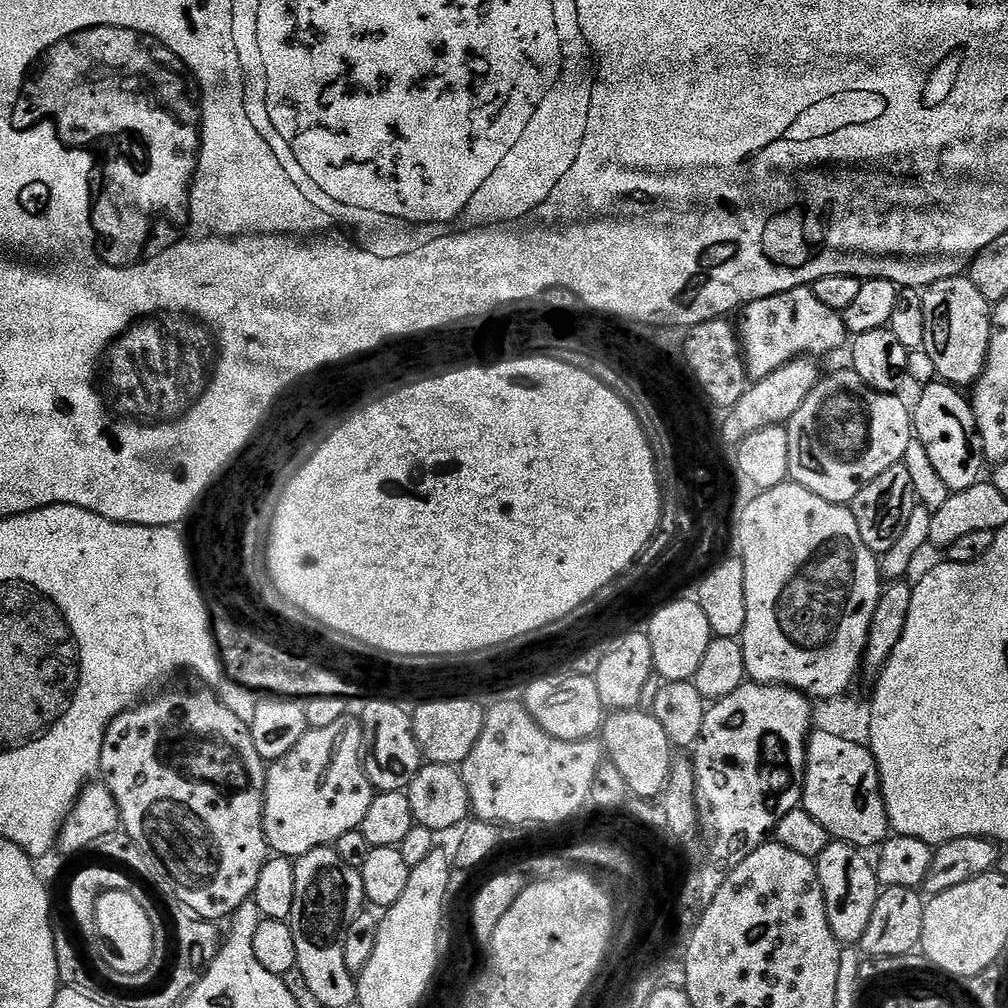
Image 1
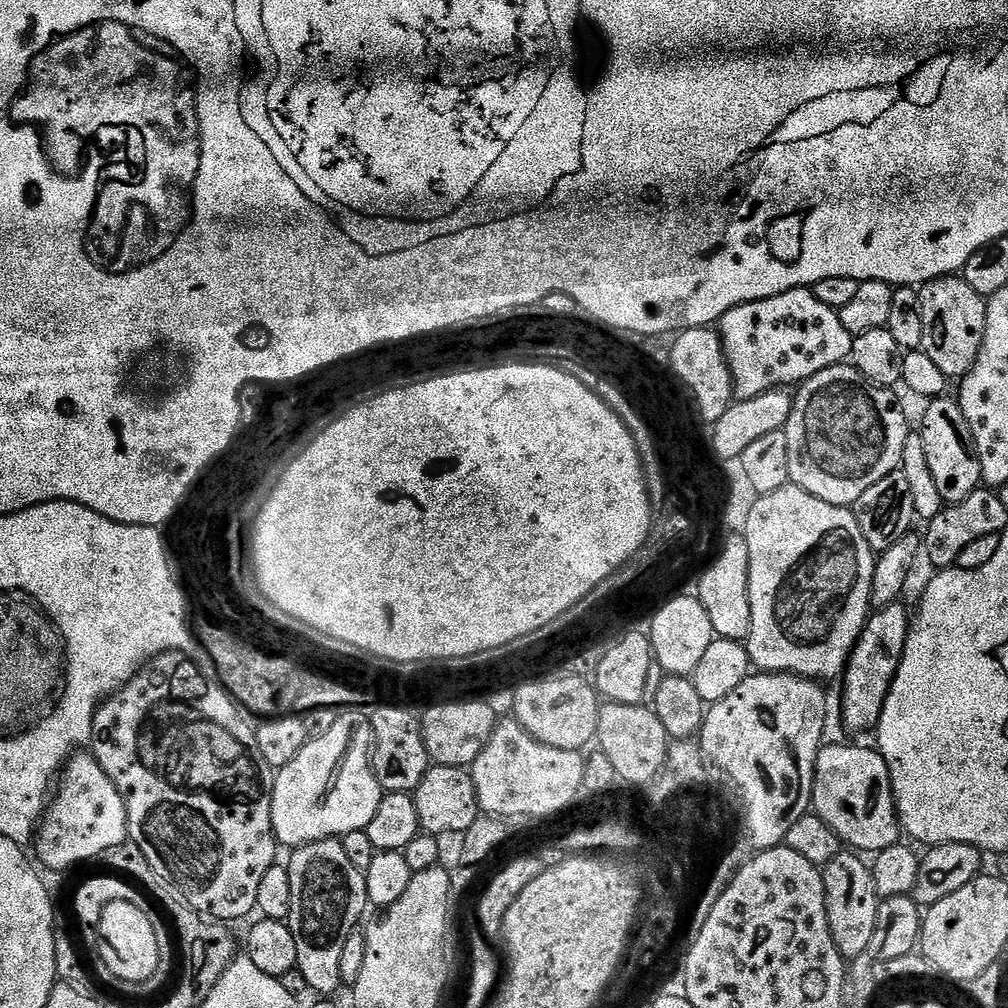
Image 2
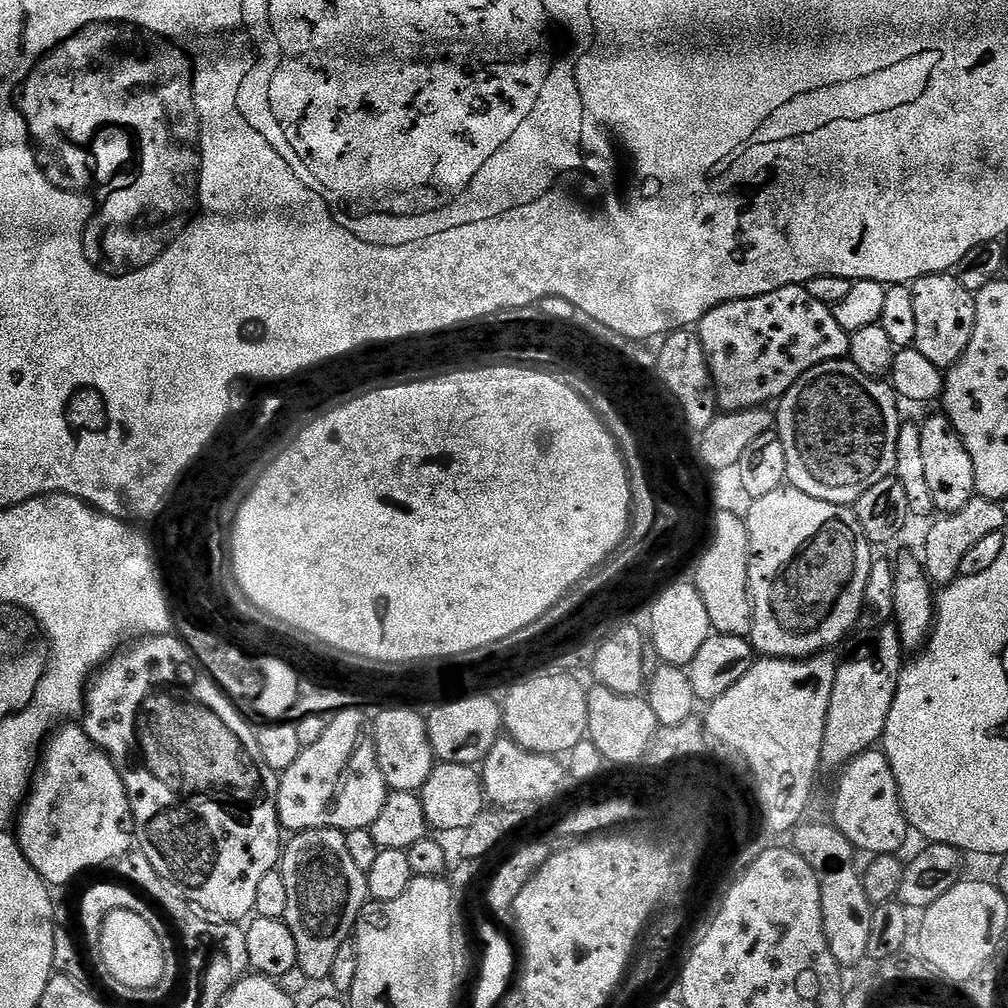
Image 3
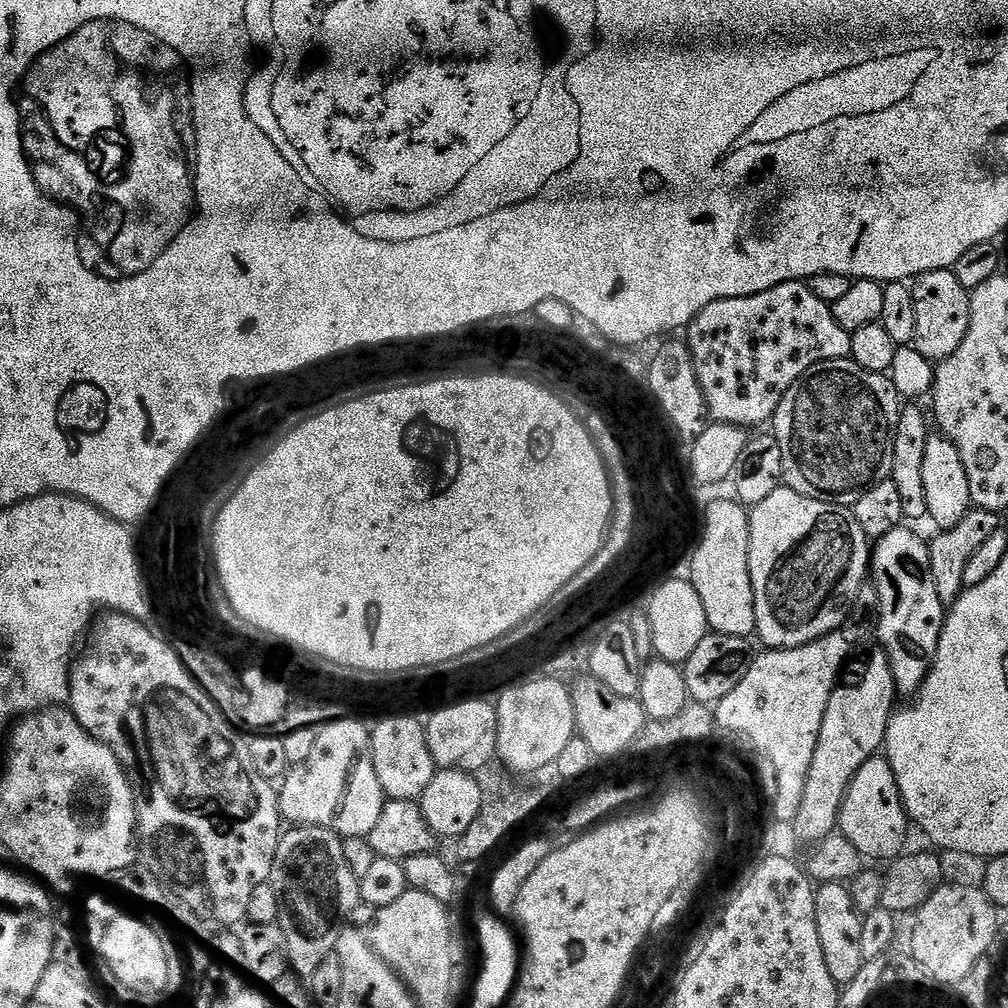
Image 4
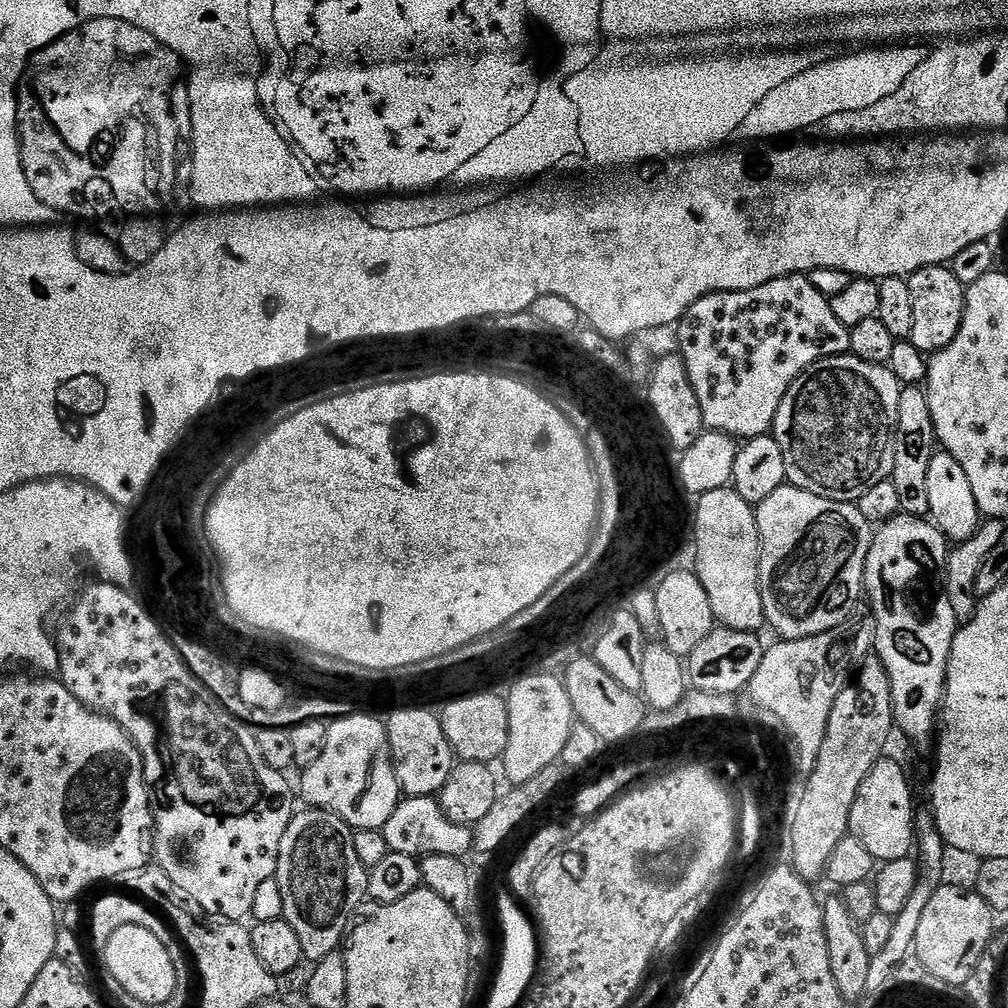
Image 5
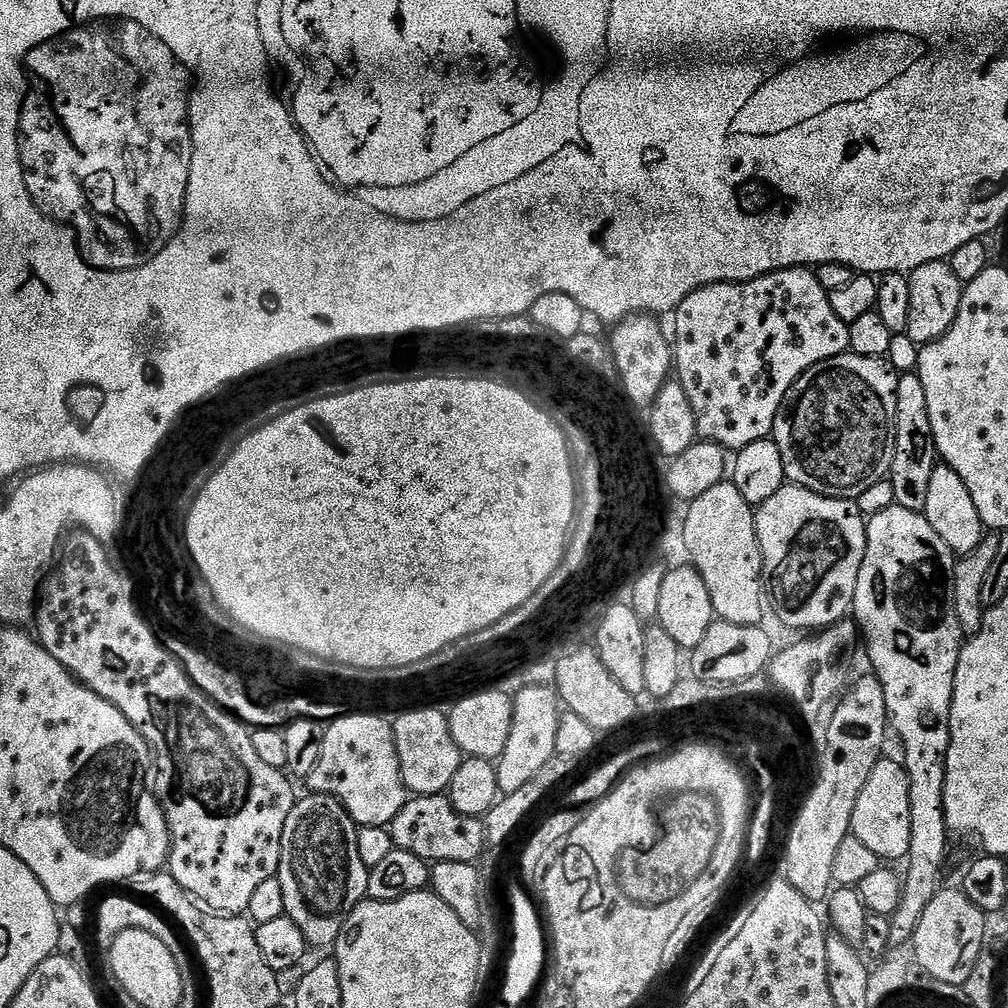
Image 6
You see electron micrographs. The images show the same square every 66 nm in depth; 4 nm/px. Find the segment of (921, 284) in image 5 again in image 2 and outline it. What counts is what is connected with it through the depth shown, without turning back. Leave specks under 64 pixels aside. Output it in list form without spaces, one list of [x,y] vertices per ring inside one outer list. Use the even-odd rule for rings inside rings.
[[[959,275],[941,276],[939,280],[930,280],[927,284],[919,289],[919,311],[922,320],[922,340],[920,348],[923,355],[928,356],[934,361],[934,366],[938,366],[938,370],[942,370],[942,374],[949,378],[962,378],[972,368],[974,362],[980,353],[980,347],[984,344],[984,330],[988,325],[988,306],[985,297],[979,296],[974,290],[970,290],[970,286]]]

